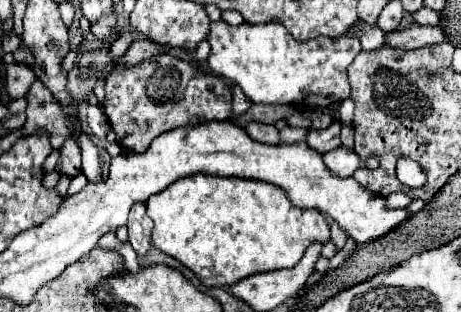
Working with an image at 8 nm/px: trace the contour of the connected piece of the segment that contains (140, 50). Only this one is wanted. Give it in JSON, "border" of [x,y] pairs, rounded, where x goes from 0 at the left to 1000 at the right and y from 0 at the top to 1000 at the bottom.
{"border":[[[299,125],[282,144],[282,157],[273,163],[273,176],[265,183],[265,196],[256,208],[295,208],[312,189],[325,189],[325,183],[338,183],[338,176],[351,176],[351,170],[364,170],[369,151],[364,144],[334,144],[334,131],[321,131],[321,125]]]}

